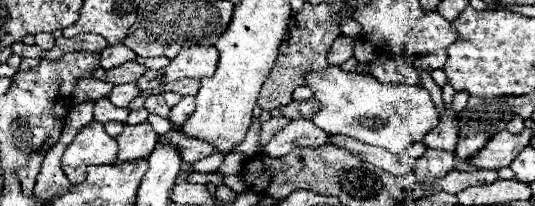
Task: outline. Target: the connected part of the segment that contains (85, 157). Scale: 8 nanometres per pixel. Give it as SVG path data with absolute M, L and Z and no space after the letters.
M92 122L84 126L74 142L66 148L62 156L62 170L66 172L72 184L80 184L86 180L86 168L98 164L116 164L118 144L104 132L100 122Z

